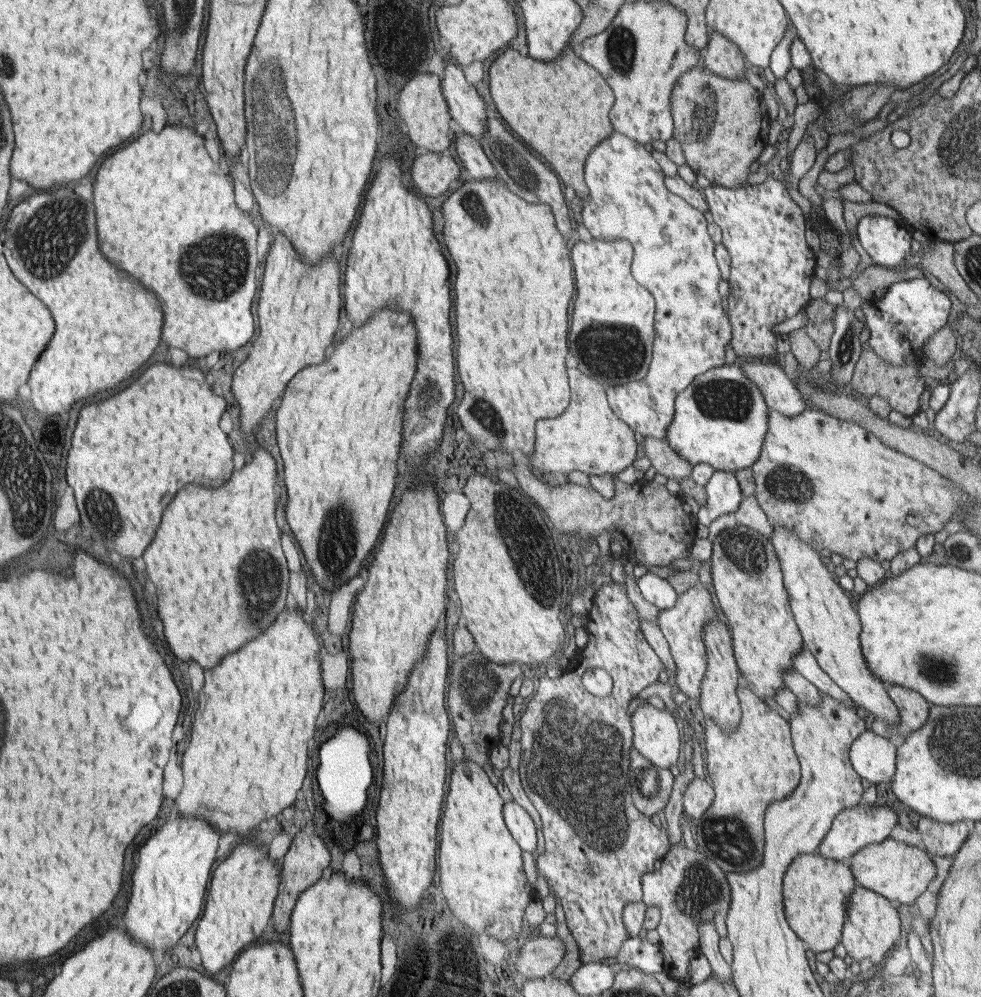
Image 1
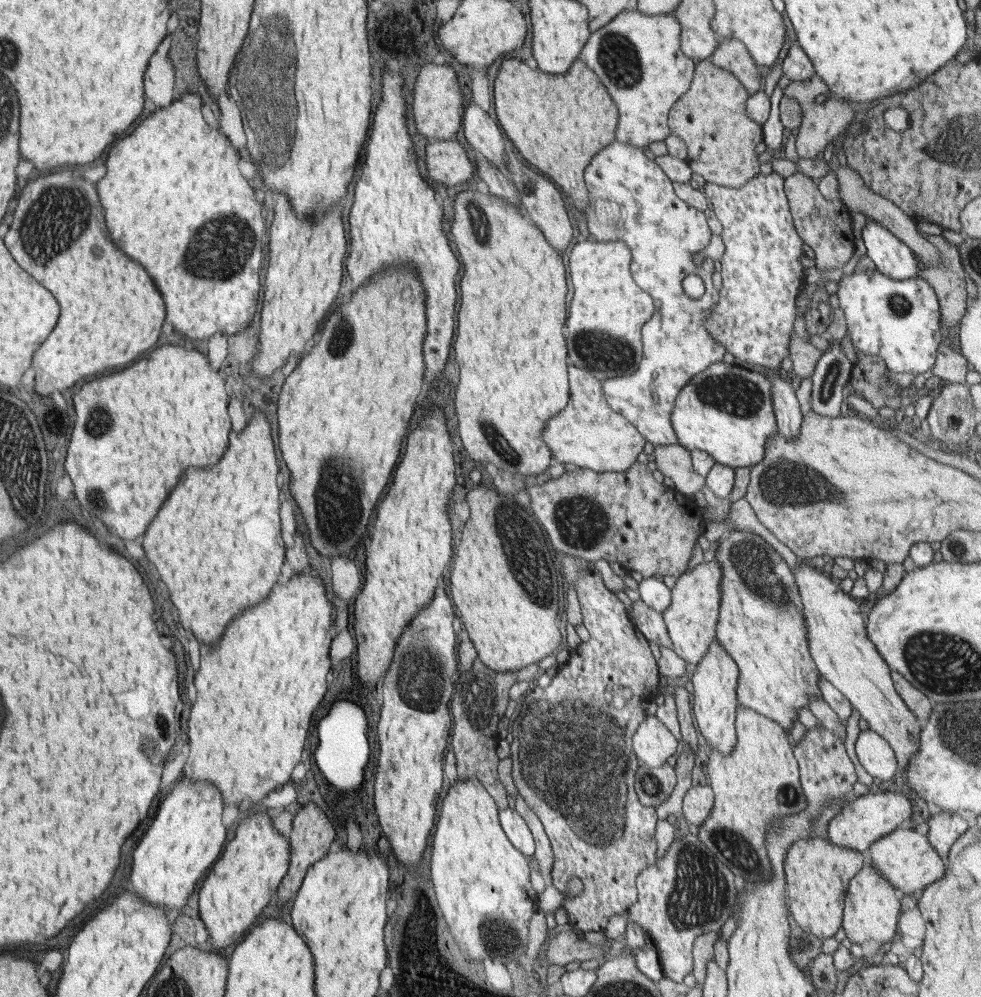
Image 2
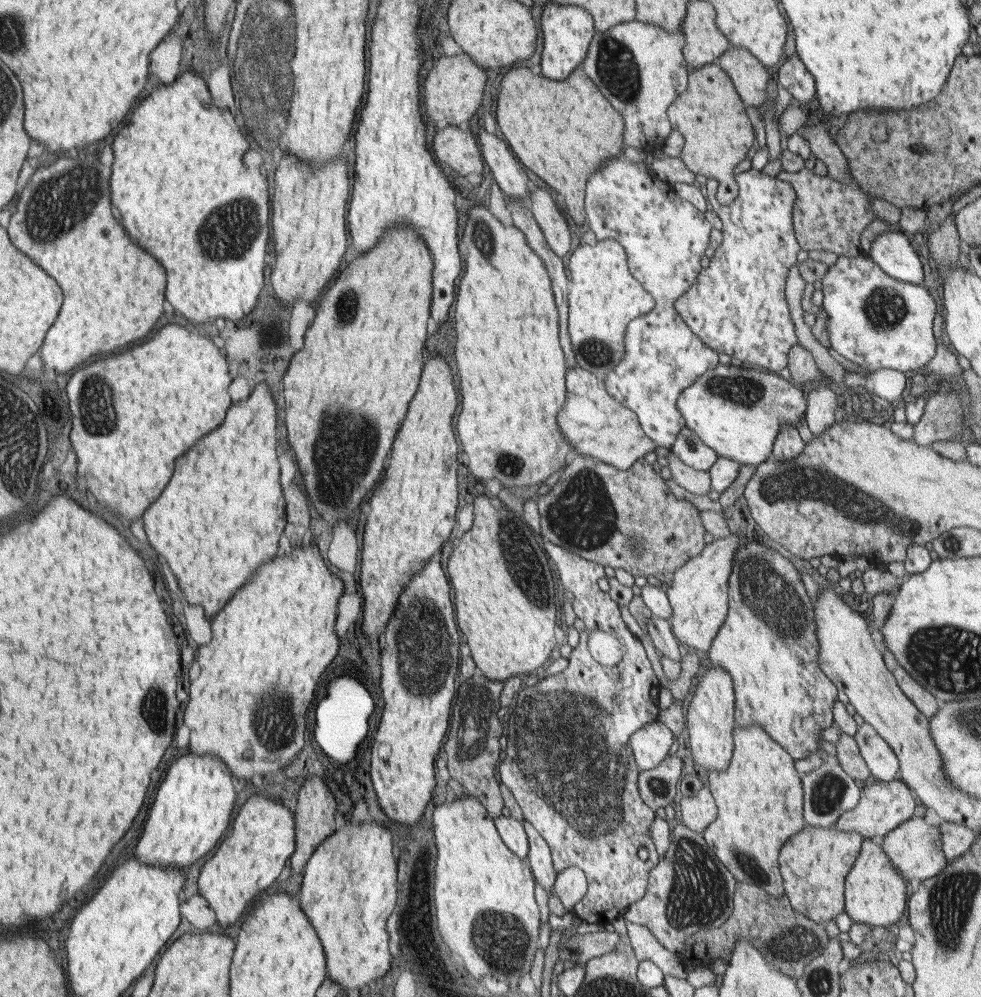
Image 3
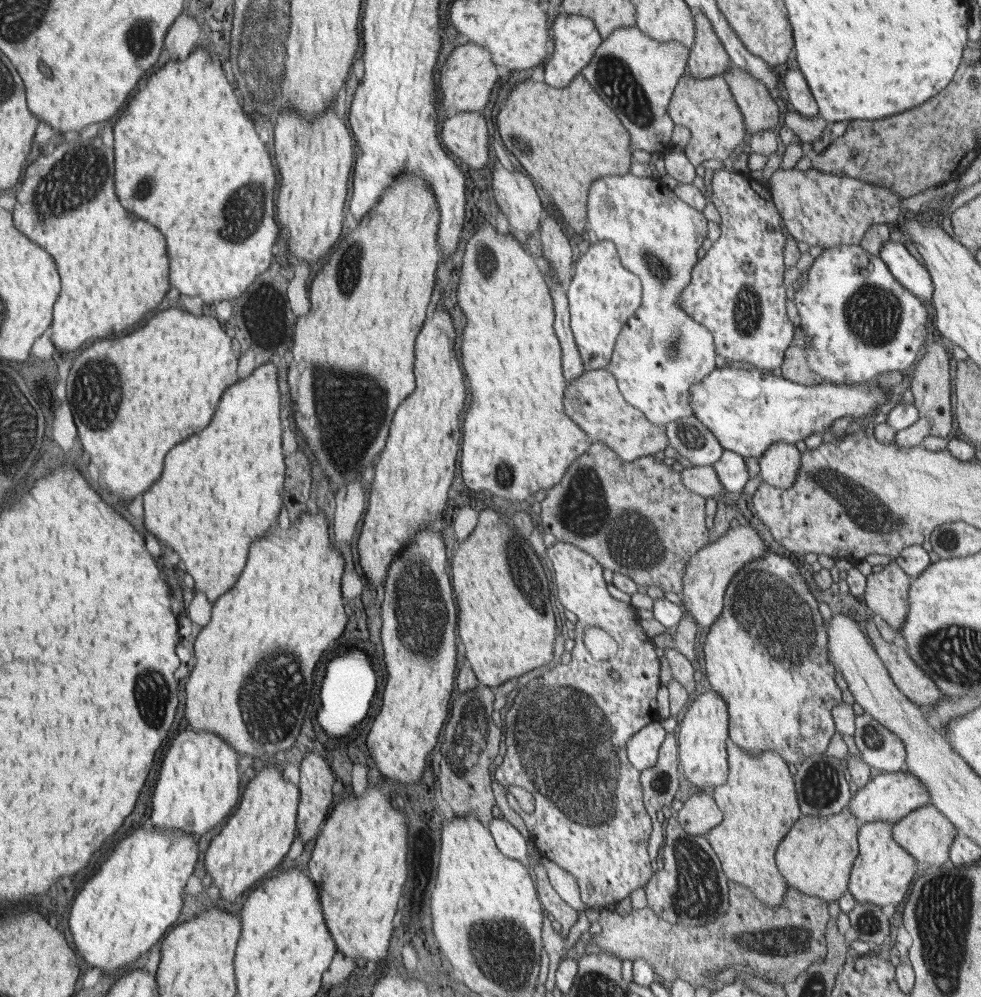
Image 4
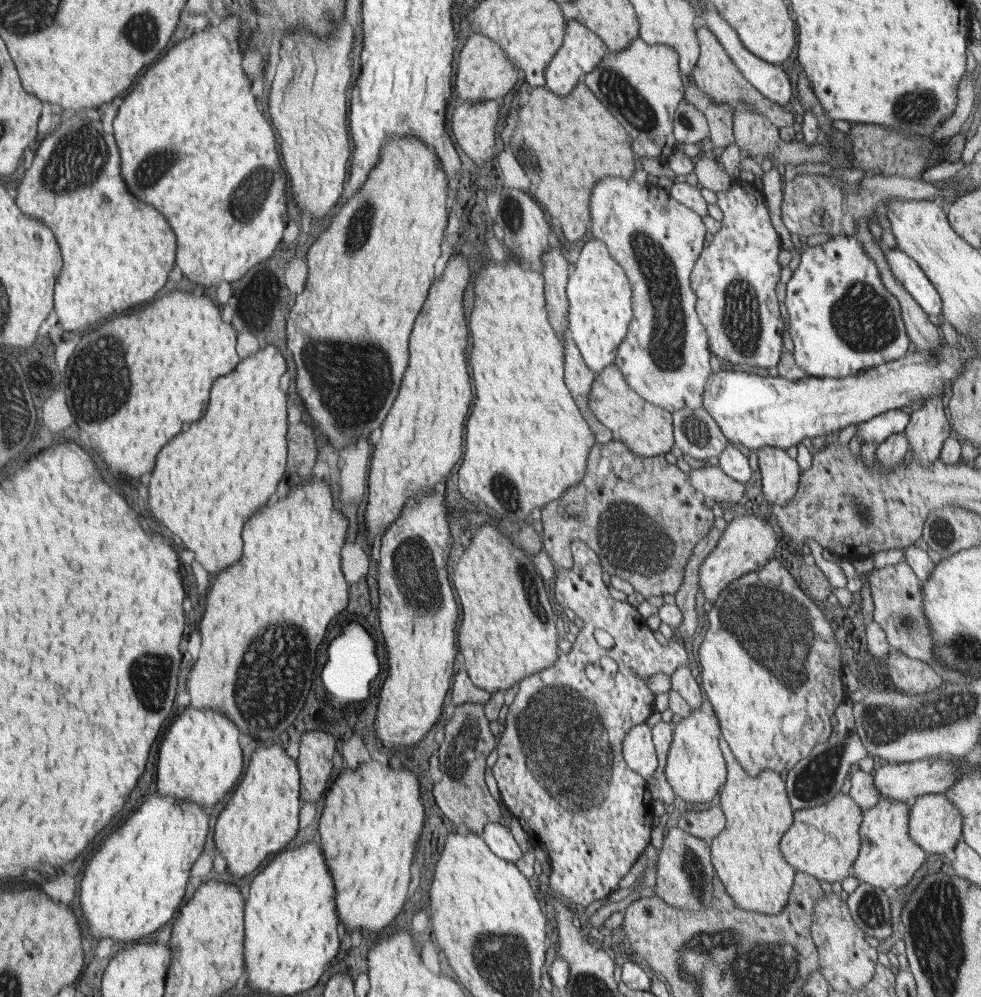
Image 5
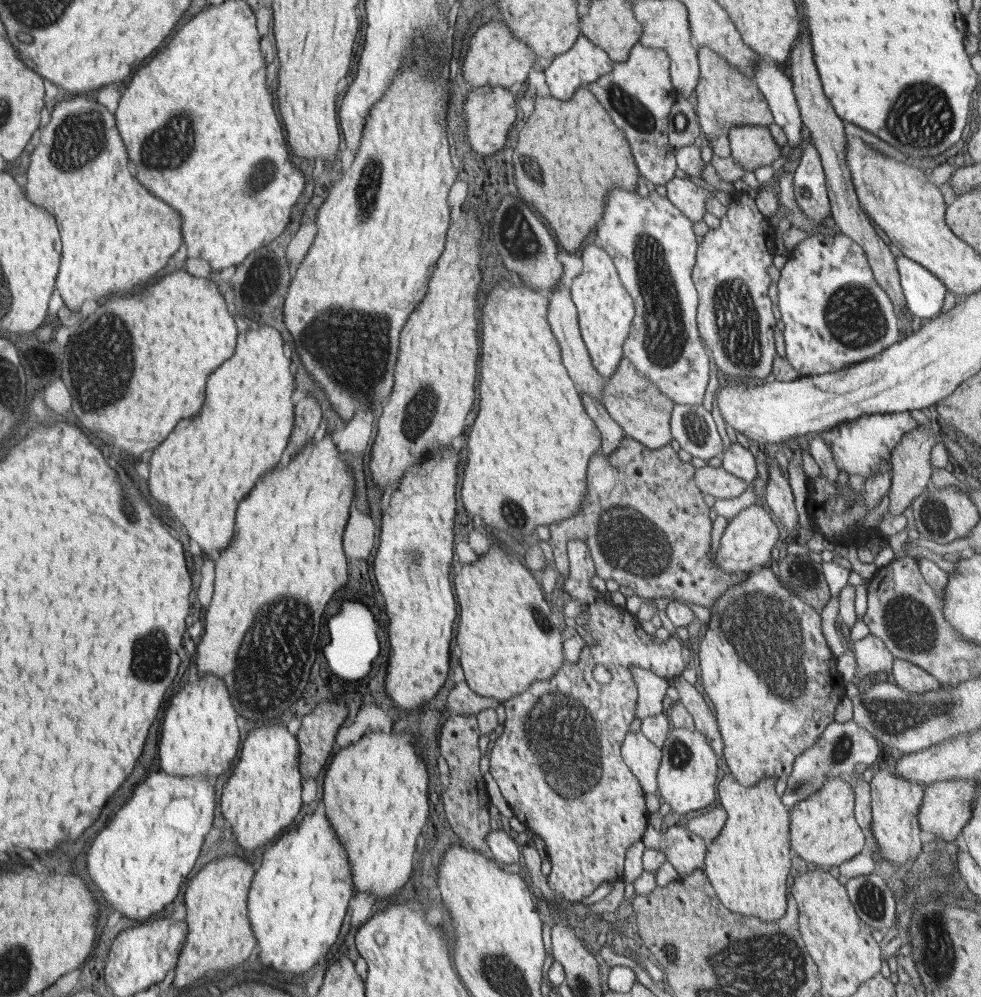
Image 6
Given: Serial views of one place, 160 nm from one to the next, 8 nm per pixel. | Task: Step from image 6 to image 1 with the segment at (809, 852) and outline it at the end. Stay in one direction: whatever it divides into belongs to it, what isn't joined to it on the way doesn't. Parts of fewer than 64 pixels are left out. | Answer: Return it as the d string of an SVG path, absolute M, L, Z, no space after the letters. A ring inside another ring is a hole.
M818 852L798 855L788 867L783 879L783 905L790 929L814 953L826 952L840 944L847 906L856 880L848 861L840 862L822 857Z

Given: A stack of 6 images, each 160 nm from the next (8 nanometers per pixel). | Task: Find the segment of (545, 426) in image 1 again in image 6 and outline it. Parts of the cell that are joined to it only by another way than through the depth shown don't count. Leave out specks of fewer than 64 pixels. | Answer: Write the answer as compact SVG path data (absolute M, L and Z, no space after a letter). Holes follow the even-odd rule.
M622 357L617 370L610 376L603 390L603 406L613 420L622 427L627 437L642 443L650 450L670 445L673 440L671 415L674 403L672 399L660 393L660 390L657 390L648 379L640 377L634 365L626 357Z

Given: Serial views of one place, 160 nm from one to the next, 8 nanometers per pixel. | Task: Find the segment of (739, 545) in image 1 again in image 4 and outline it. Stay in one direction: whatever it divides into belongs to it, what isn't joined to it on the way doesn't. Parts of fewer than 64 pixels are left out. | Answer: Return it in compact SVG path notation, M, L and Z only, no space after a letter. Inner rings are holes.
M766 552L762 558L754 559L748 562L747 565L739 568L725 592L723 611L710 627L704 644L707 674L706 685L715 690L727 702L730 739L751 755L757 755L762 751L775 750L788 764L794 764L797 767L808 757L824 755L828 743L835 732L832 709L843 701L841 690L836 685L836 680L834 679L836 670L828 658L827 629L823 623L822 615L818 611L818 602L810 593L808 585L806 585L806 579L804 579L792 558Z

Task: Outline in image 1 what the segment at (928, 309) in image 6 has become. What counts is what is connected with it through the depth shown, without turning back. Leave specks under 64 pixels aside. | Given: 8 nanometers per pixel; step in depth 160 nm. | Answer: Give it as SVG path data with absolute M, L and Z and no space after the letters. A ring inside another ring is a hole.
M866 215L858 221L856 234L874 263L896 270L907 265L912 232L903 222Z

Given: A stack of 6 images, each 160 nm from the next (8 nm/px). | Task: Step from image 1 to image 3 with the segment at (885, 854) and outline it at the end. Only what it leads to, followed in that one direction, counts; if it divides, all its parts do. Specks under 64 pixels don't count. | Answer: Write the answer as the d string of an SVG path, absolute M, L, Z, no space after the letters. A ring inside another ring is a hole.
M912 817L903 822L898 828L891 830L883 838L882 851L886 857L892 861L892 865L904 875L904 879L909 882L911 879L926 881L928 878L940 875L947 867L948 861L942 852L941 836L938 824L926 822L922 817Z

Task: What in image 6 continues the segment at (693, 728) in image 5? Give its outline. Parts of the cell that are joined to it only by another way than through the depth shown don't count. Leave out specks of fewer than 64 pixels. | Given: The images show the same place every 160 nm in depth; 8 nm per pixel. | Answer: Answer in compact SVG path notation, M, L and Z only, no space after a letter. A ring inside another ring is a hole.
M696 728L673 729L669 732L661 753L661 765L657 774L657 795L661 802L670 804L671 810L680 813L683 819L688 812L706 808L714 802L719 758L702 732Z

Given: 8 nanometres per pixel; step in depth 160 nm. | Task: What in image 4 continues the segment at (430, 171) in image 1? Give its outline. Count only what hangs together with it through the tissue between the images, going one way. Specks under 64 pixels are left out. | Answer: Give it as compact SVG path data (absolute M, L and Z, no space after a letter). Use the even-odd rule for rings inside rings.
M482 111L458 112L448 115L442 124L441 141L445 149L470 168L482 168L490 160L488 128Z

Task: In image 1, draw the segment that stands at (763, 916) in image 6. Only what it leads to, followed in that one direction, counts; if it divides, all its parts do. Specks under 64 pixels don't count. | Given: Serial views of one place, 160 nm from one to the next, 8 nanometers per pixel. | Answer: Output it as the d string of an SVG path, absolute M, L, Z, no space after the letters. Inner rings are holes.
M743 680L737 688L742 707L742 716L735 729L725 731L715 720L706 718L706 766L716 798L712 806L697 818L695 842L698 850L728 873L746 874L760 866L765 848L764 812L770 802L782 800L799 785L801 764L796 756L791 739L791 725L777 711L752 692Z

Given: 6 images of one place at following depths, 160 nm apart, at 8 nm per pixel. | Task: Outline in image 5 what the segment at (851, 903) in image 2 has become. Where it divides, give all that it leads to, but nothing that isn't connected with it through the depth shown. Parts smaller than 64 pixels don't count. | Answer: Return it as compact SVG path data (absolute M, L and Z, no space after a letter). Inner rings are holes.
M880 797L876 806L863 813L863 821L859 828L861 848L854 862L851 875L858 883L868 883L876 888L888 890L890 886L902 890L928 855L909 837L908 821L911 807L905 802Z

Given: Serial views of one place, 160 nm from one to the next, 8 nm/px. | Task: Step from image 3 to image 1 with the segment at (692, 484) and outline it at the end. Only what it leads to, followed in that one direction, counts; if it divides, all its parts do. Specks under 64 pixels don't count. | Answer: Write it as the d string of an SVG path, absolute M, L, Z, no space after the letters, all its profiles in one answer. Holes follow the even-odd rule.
M650 436L644 440L644 452L658 474L667 478L682 479L690 476L693 465L682 458L665 440L656 440Z

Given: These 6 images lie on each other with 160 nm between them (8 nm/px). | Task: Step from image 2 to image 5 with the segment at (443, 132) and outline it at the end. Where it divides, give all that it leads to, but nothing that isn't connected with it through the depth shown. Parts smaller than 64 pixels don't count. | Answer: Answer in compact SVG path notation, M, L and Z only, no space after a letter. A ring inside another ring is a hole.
M474 32L458 56L456 94L466 102L502 99L506 92L514 88L521 75L522 72L509 61L506 53L492 39Z

